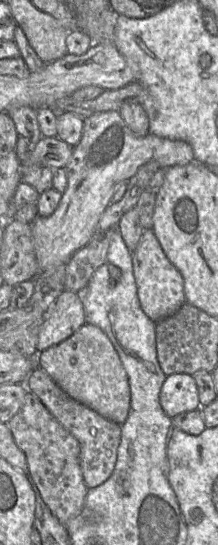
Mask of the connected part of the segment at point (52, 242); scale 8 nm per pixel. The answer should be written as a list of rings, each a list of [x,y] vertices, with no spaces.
[[[119,111],[99,112],[85,118],[82,138],[73,148],[71,160],[66,166],[68,185],[62,193],[59,206],[52,215],[38,216],[30,224],[40,271],[59,264],[67,264],[77,251],[94,239],[98,223],[111,204],[117,185],[129,181],[141,166],[151,161],[157,162],[160,169],[168,169],[176,165],[187,165],[195,159],[191,145],[185,141],[161,138],[150,133],[143,137],[136,136],[128,128]]]

